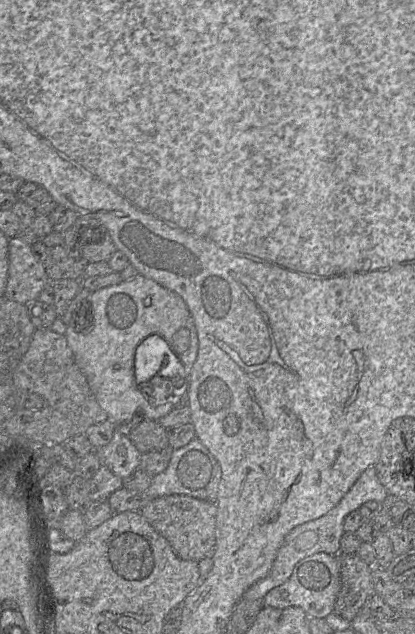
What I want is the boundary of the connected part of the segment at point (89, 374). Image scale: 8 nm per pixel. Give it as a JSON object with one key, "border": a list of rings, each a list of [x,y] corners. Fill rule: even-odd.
{"border":[[[138,273],[130,280],[92,292],[82,313],[82,321],[74,320],[73,325],[67,326],[64,334],[67,344],[96,401],[114,423],[129,424],[135,417],[158,421],[175,408],[179,397],[188,390],[190,372],[198,353],[198,335],[187,304],[176,292]],[[181,327],[190,331],[190,347],[183,354],[174,355],[184,366],[185,376],[177,380],[178,388],[174,388],[166,403],[149,403],[135,378],[135,350],[152,334],[171,344],[174,333]]]}

